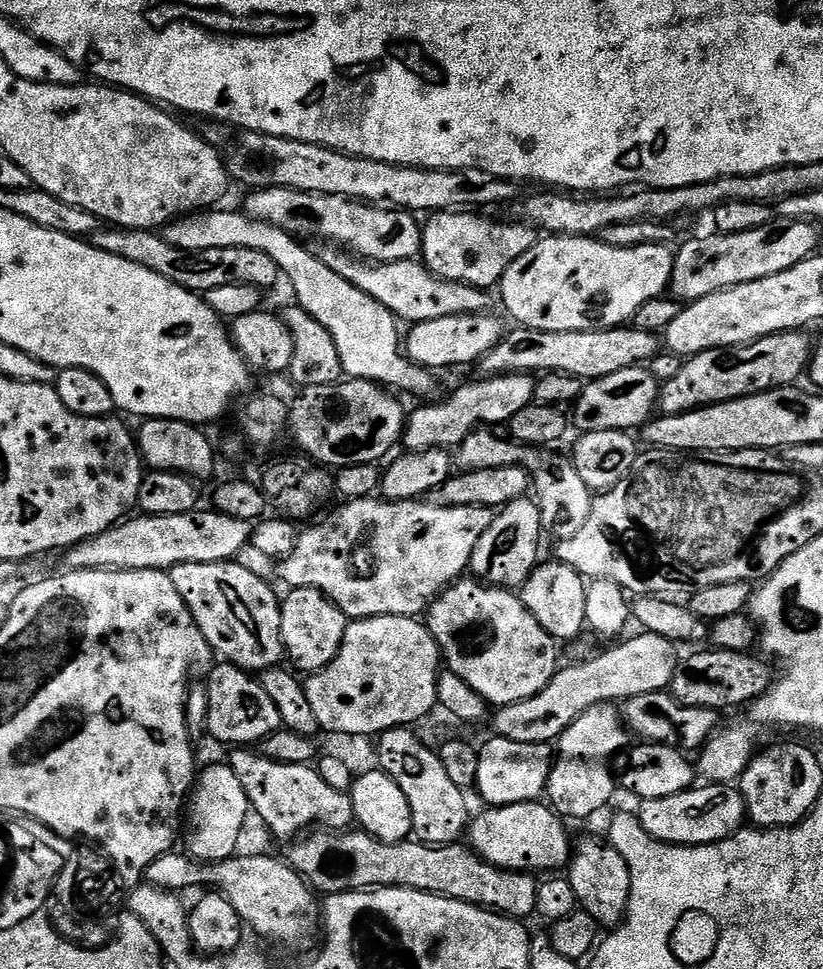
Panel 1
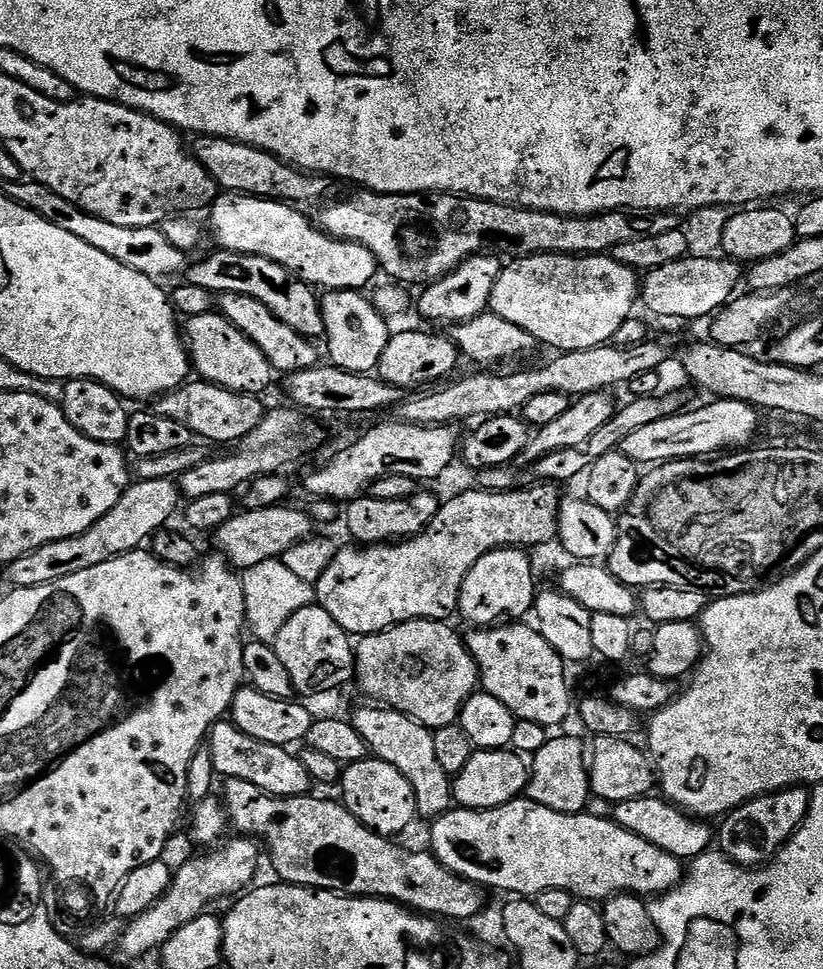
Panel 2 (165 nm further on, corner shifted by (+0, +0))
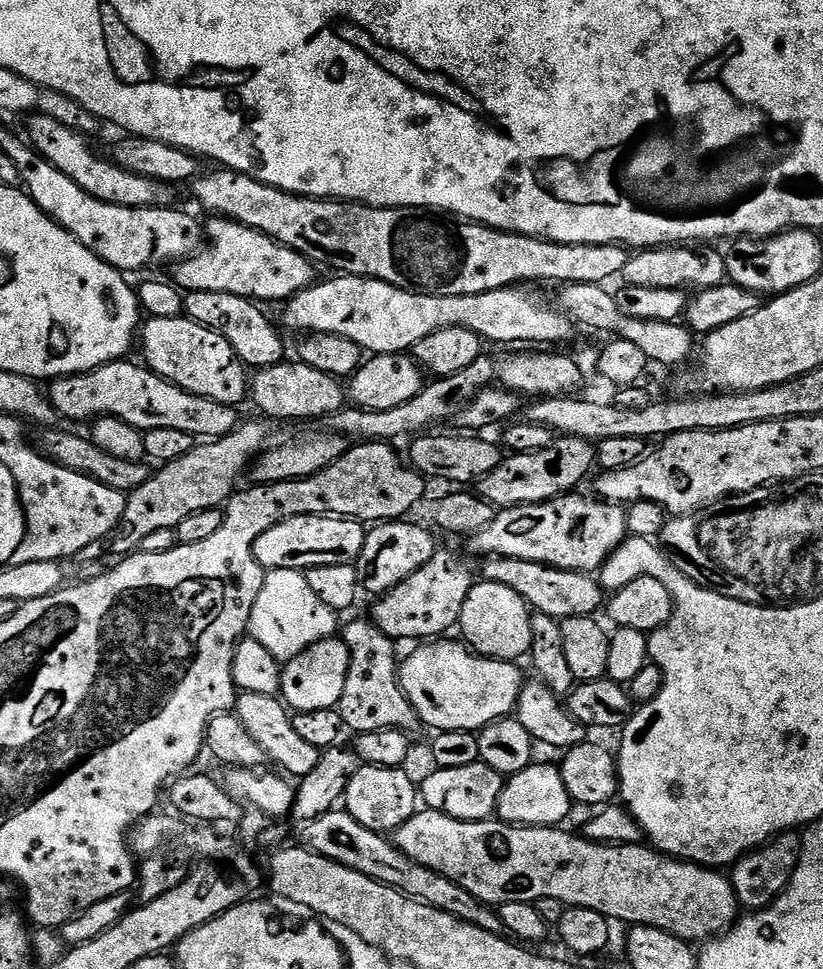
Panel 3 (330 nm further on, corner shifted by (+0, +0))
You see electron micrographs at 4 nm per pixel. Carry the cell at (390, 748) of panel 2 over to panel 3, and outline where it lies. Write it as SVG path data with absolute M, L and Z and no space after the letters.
M366 618L352 620L345 628L343 625L342 639L350 654L349 674L338 705L345 729L352 734L377 732L387 728L401 728L403 732L415 733L415 728L419 729L421 723L406 694L400 688L397 641L382 634L380 628Z

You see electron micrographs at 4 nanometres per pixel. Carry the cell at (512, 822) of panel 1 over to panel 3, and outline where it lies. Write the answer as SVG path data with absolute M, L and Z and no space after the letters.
M418 810L413 816L405 822L402 827L397 828L394 833L394 843L409 856L414 858L422 866L450 878L458 886L470 890L474 898L478 898L484 904L489 906L499 906L506 902L526 902L535 904L542 898L558 898L568 908L589 908L594 910L603 919L609 922L621 920L624 926L654 926L658 930L666 930L666 934L674 934L678 938L689 942L706 942L713 936L720 935L721 932L727 932L738 918L738 901L736 892L732 889L732 881L723 871L714 868L705 868L703 864L690 864L686 860L678 860L675 856L666 856L663 852L657 852L651 846L645 846L643 843L638 844L596 844L592 840L585 840L583 835L572 832L563 832L563 827L555 828L521 828L515 824L505 824L499 818L489 818L486 820L455 820L441 812L431 810Z

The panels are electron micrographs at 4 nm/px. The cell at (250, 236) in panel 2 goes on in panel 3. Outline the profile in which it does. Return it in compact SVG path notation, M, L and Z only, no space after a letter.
M212 216L206 224L206 243L195 256L181 260L171 269L171 279L185 293L206 290L214 294L238 294L238 298L265 302L287 302L317 283L317 265L302 254L282 246L274 238L225 216Z

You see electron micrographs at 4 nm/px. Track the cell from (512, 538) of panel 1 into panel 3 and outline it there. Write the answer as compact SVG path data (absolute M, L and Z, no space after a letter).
M481 579L473 583L462 602L458 632L473 652L489 656L491 660L516 662L519 656L528 656L532 645L532 616L527 602L514 594L510 586L498 586L498 582Z

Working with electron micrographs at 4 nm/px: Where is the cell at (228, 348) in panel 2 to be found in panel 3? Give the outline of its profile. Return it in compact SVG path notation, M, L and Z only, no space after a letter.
M181 314L174 318L148 318L138 336L138 348L144 351L143 363L163 380L177 384L195 396L210 398L231 408L250 396L250 372L234 354L234 346L220 332L210 330Z

